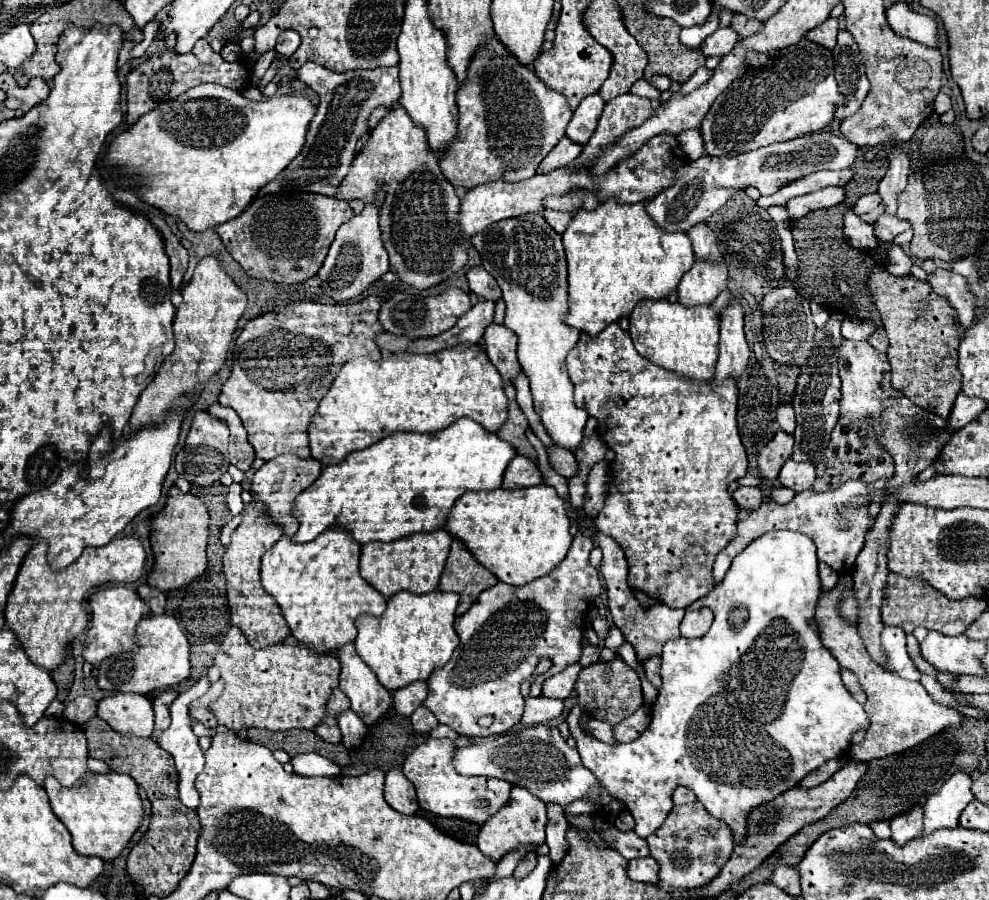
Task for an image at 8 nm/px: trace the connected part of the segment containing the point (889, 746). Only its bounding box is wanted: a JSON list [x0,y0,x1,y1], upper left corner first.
[814,575,966,763]

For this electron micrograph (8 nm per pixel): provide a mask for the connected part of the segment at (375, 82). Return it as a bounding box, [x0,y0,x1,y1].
[262,63,400,195]

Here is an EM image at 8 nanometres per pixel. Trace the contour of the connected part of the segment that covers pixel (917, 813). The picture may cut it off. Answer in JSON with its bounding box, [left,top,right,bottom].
[890,807,922,845]

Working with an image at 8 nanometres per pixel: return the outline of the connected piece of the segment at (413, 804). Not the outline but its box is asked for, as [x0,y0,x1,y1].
[384,767,418,815]

